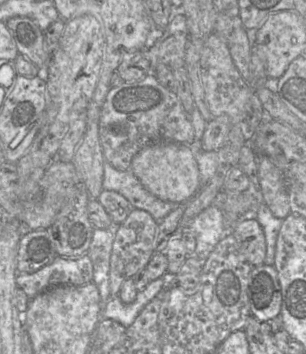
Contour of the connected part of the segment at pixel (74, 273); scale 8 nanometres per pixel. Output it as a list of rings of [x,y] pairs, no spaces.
[[[86,254],[69,260],[57,256],[32,274],[17,273],[16,283],[31,300],[46,289],[58,285],[83,286],[93,280],[93,264]]]

